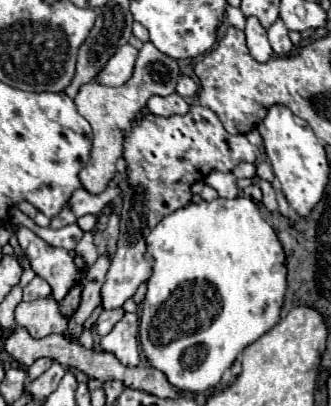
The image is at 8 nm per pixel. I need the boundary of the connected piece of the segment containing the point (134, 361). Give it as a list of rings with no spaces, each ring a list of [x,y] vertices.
[[[124,313],[124,317],[114,325],[114,329],[102,337],[102,349],[114,353],[126,367],[136,367],[140,363],[138,353],[138,315]]]

